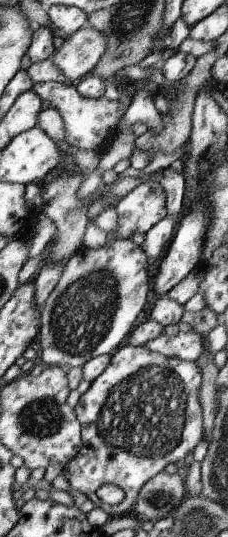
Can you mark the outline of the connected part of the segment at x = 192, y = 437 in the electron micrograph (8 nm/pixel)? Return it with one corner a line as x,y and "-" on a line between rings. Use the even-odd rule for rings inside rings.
130,345
122,346
116,349
110,354
110,360
108,366
104,368
104,372
101,372
89,385
89,388
81,395
76,404
73,406
78,424
80,425
80,442
76,454
63,466
60,476
68,482
71,489
82,493
96,508
101,508
106,512
108,517
117,517
130,512
131,506
140,492
140,488
144,486
145,482
148,482
156,473
163,470
167,464
175,463
177,460
182,460
188,452
194,450
194,446
202,440
203,428
201,408
199,403
199,388
201,384
201,370
197,366
196,362
188,362
180,360
179,358
166,358
161,354
150,352
145,346
135,347
-
102,484
113,484
122,490
123,498
120,504
109,505
99,500
96,496
96,490
102,486

